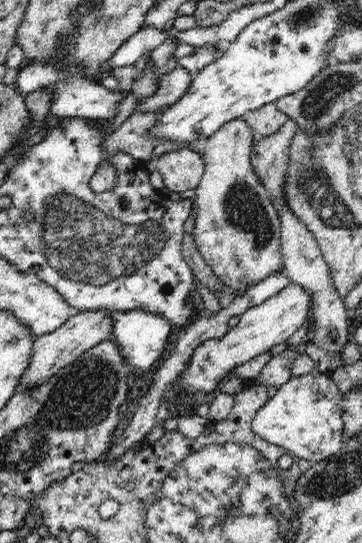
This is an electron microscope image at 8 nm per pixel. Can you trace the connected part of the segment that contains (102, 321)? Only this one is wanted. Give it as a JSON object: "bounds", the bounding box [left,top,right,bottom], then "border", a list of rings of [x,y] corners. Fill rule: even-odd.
{"bounds":[18,309,112,393],"border":[[[99,309],[96,311],[79,312],[72,316],[67,322],[64,322],[60,328],[54,332],[35,337],[31,348],[31,355],[25,373],[20,379],[18,393],[25,391],[34,391],[42,384],[47,384],[48,380],[55,376],[62,367],[70,362],[75,362],[84,352],[112,337],[112,311],[108,309]]]}

